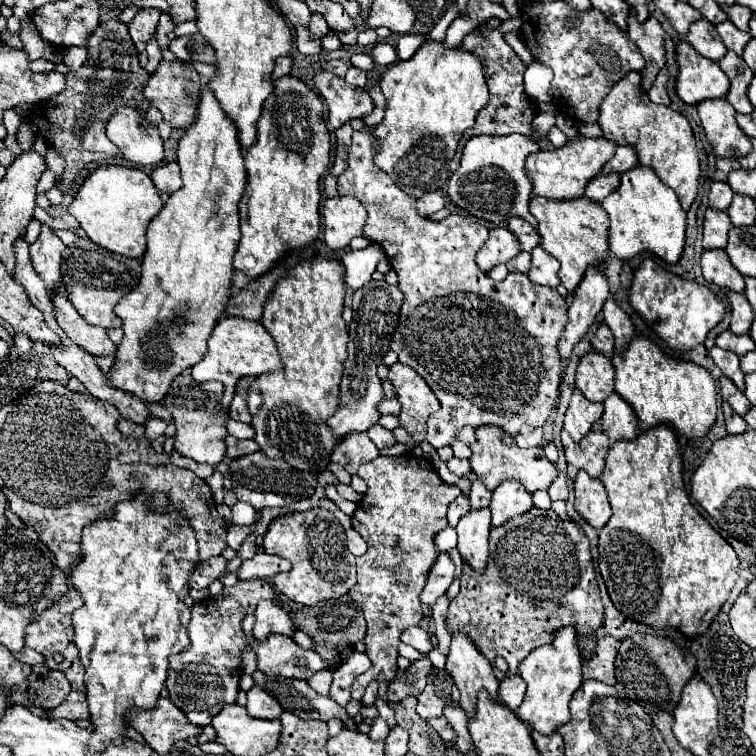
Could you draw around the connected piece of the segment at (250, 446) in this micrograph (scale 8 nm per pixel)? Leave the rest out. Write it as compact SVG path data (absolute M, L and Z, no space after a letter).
M226 435L226 447L228 447L226 455L228 455L230 459L260 451L260 447L258 447L258 443L256 443L254 439L236 439L236 437L232 437L232 435Z

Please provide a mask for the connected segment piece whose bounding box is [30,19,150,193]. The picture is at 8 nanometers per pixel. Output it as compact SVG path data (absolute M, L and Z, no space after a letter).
M118 19L104 21L88 39L88 65L74 73L74 77L66 75L66 91L52 97L52 101L42 101L32 107L30 123L36 135L42 135L46 143L54 145L66 159L66 169L60 179L62 191L70 191L76 177L82 169L90 169L92 165L128 165L120 155L118 147L106 137L106 121L112 115L112 107L120 103L130 103L132 107L148 109L148 99L142 95L150 73L140 65L138 51L132 47L132 39L128 27Z

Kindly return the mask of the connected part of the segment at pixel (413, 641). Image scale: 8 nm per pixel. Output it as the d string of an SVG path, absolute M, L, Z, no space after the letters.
M408 627L408 629L402 633L402 643L418 649L420 653L428 653L428 651L432 649L430 633L424 631L422 627Z

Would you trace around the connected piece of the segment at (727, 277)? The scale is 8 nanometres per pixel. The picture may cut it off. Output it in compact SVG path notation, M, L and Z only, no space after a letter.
M712 249L702 253L702 275L708 283L714 283L722 289L738 293L744 291L744 277L732 267L726 251L722 249Z

